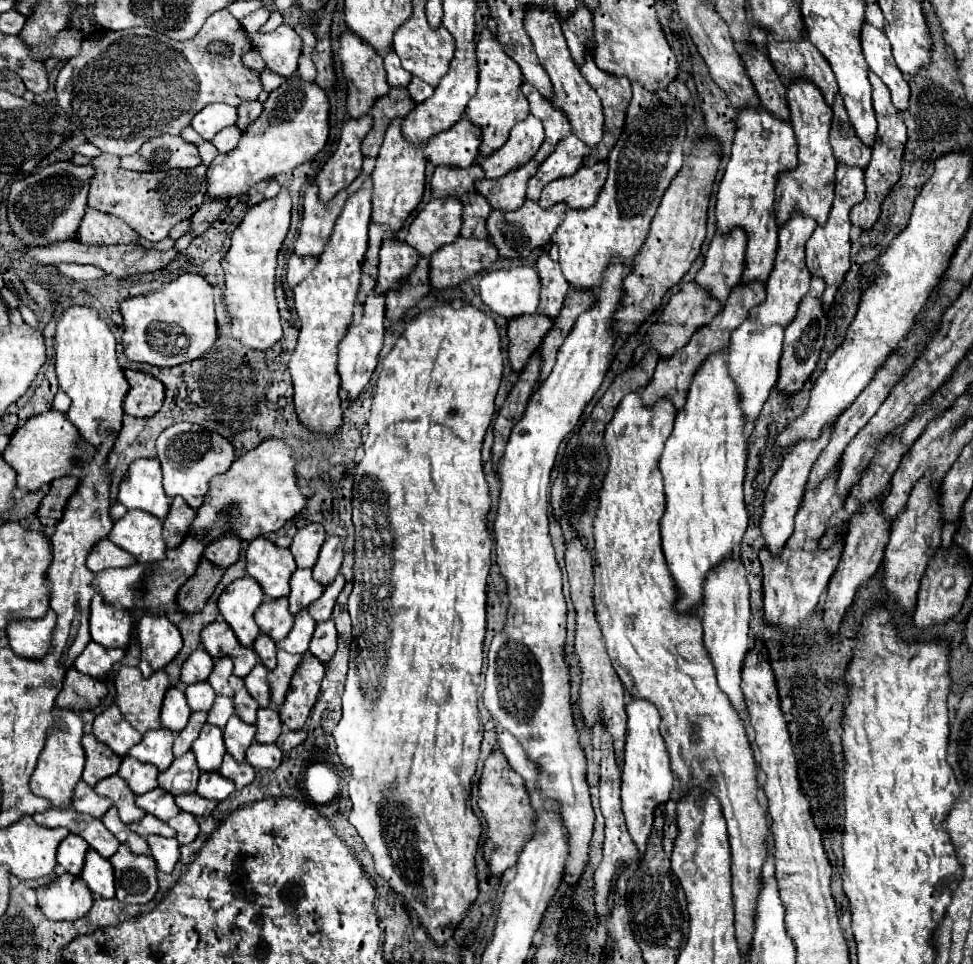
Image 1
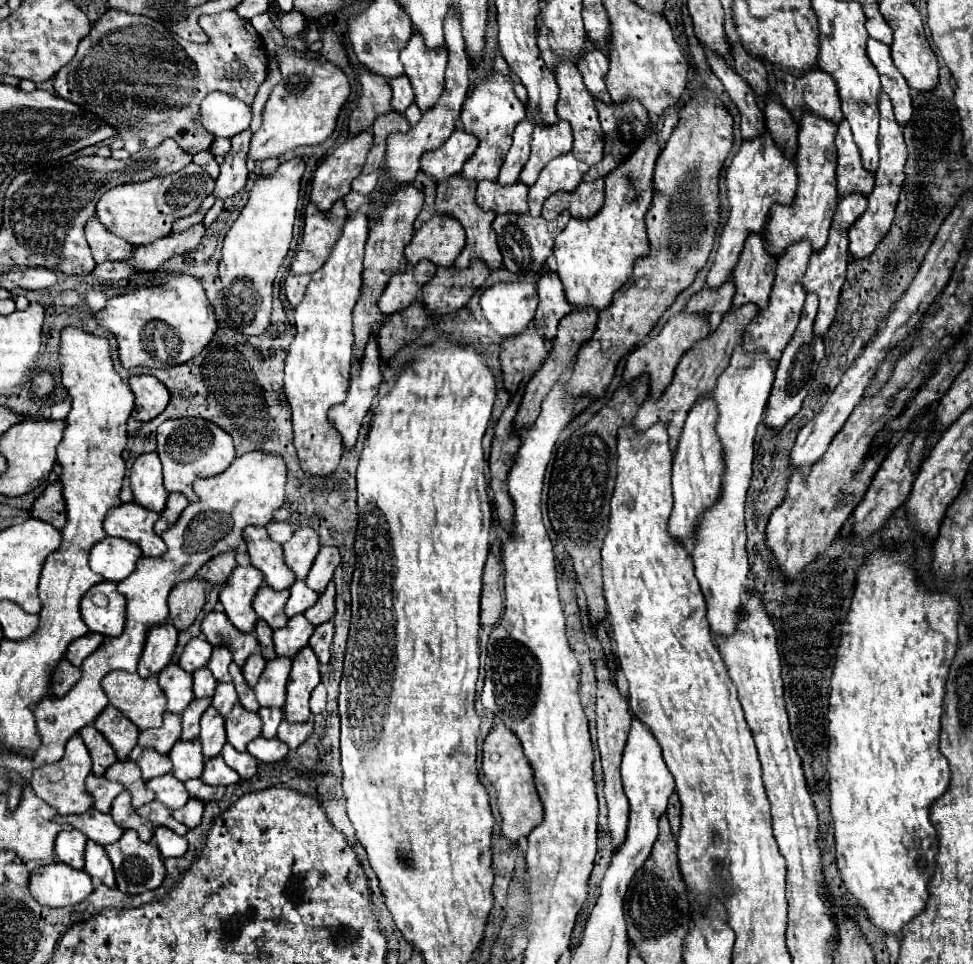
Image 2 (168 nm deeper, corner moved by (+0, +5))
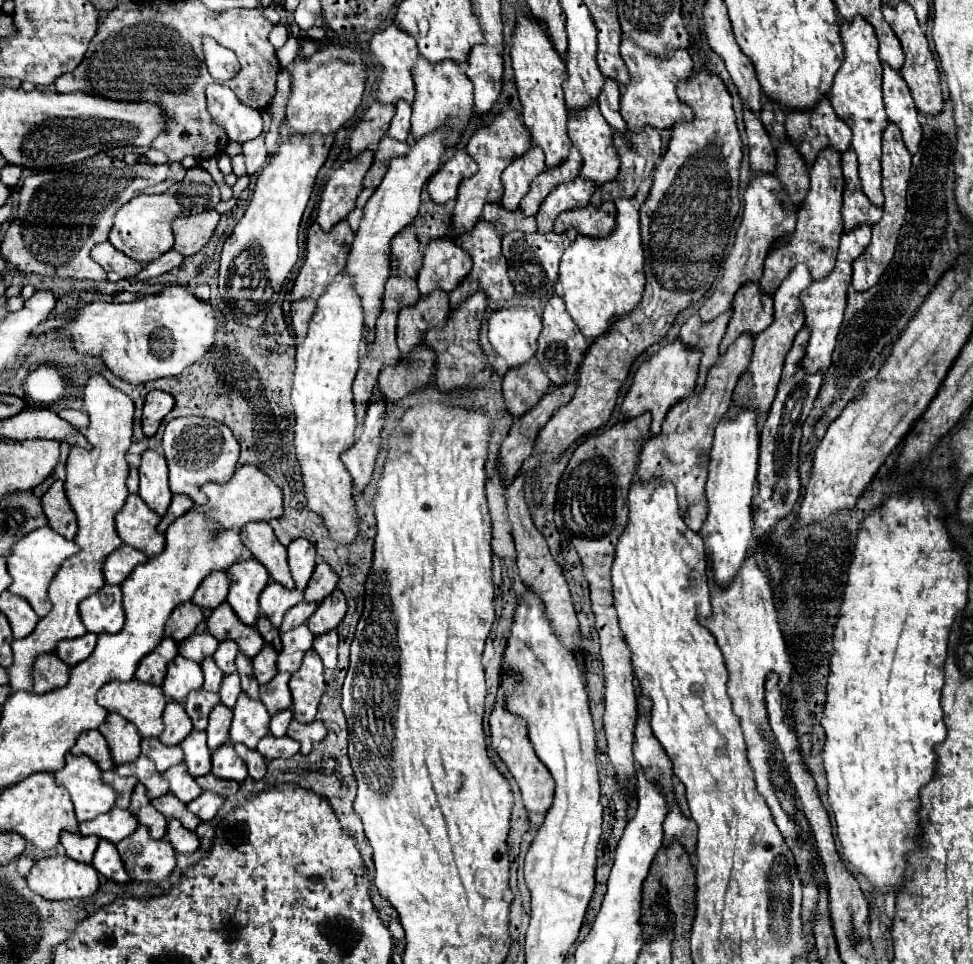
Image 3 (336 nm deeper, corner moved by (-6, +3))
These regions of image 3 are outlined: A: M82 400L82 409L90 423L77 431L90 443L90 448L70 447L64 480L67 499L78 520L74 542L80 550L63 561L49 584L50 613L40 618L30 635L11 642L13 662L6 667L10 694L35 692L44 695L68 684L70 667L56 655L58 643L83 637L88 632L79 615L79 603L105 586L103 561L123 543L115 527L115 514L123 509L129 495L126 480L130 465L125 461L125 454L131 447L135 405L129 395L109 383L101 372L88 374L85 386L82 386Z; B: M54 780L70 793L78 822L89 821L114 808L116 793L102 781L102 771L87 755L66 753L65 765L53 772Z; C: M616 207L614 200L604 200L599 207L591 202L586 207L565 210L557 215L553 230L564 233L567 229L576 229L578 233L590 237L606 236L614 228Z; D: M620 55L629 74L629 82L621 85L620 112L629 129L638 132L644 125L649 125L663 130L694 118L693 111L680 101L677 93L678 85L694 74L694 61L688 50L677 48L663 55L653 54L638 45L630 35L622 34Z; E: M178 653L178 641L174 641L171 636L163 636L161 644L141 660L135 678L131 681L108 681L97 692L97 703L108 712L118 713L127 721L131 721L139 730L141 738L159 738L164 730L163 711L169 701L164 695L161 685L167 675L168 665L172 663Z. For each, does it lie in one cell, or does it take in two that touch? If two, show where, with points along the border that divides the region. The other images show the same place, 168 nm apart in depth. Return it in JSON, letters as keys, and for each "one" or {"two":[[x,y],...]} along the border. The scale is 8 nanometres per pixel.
{"A":{"two":[[54,653],[47,652],[41,654],[33,662],[33,691]]},"B":"one","C":"one","D":"one","E":{"two":[[133,678],[147,682],[160,686]]}}

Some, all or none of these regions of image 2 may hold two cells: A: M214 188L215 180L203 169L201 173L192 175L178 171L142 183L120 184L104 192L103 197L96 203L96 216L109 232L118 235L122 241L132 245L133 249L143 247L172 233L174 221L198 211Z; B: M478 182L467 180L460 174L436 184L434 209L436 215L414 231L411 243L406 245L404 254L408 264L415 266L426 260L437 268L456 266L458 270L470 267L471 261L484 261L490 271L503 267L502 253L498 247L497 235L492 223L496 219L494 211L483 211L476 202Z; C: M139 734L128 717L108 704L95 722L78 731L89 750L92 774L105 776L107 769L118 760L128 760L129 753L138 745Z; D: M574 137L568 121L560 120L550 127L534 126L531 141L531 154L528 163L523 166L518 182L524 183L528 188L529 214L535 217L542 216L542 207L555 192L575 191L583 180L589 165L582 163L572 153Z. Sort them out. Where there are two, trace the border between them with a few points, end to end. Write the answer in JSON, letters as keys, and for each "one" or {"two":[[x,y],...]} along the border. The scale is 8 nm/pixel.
{"A":"one","B":{"two":[[436,214],[452,216],[464,231],[465,244],[456,257],[454,265]]},"C":{"two":[[92,723],[114,751],[117,760]]},"D":{"two":[[571,152],[567,151],[564,154],[556,155],[539,172],[535,182],[528,188]]}}

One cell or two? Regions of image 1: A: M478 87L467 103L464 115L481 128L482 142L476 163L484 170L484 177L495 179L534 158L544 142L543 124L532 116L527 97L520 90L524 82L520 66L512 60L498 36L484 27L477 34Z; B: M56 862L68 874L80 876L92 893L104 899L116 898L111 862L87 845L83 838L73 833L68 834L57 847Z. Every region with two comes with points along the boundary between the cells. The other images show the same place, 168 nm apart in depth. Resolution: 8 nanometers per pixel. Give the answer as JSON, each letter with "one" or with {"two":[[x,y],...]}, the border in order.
{"A":{"two":[[529,112],[510,130],[507,139],[500,146],[486,154],[479,154]]},"B":{"two":[[89,846],[84,855],[84,863],[80,875]]}}

